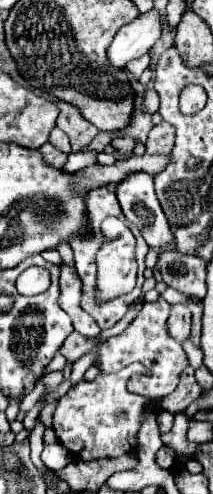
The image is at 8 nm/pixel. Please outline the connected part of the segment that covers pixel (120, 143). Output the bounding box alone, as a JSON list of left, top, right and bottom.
[111,135,137,157]

